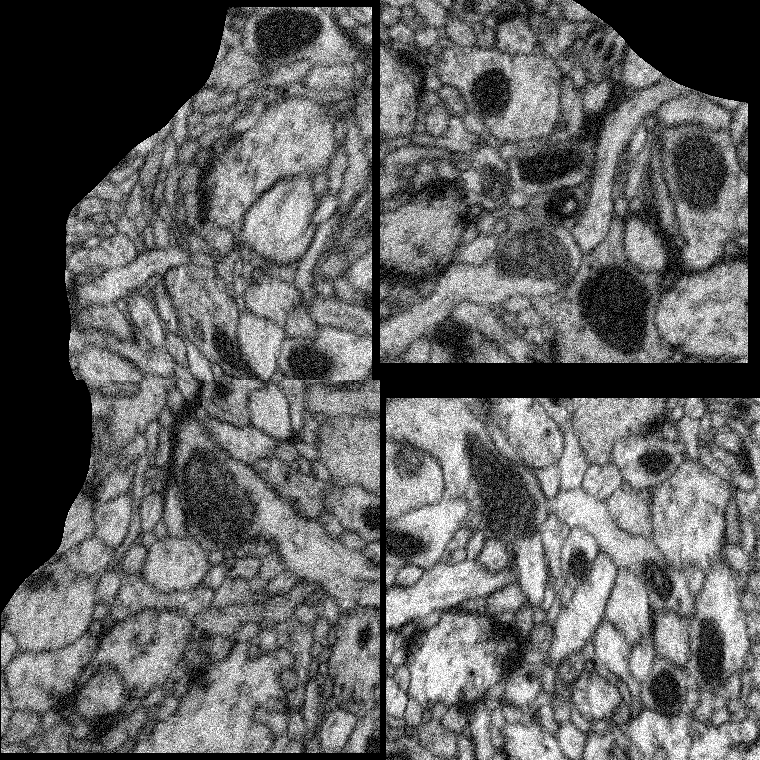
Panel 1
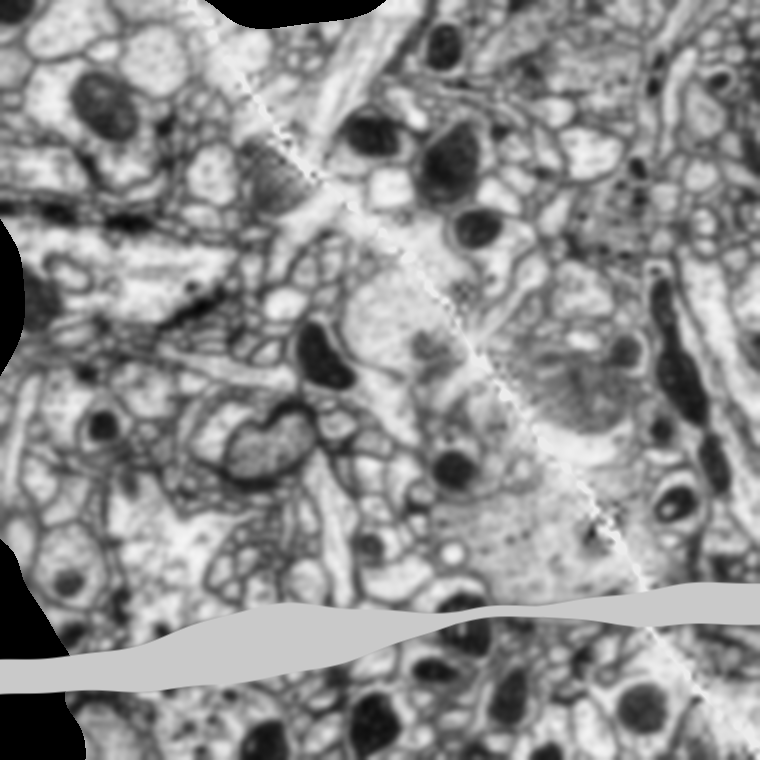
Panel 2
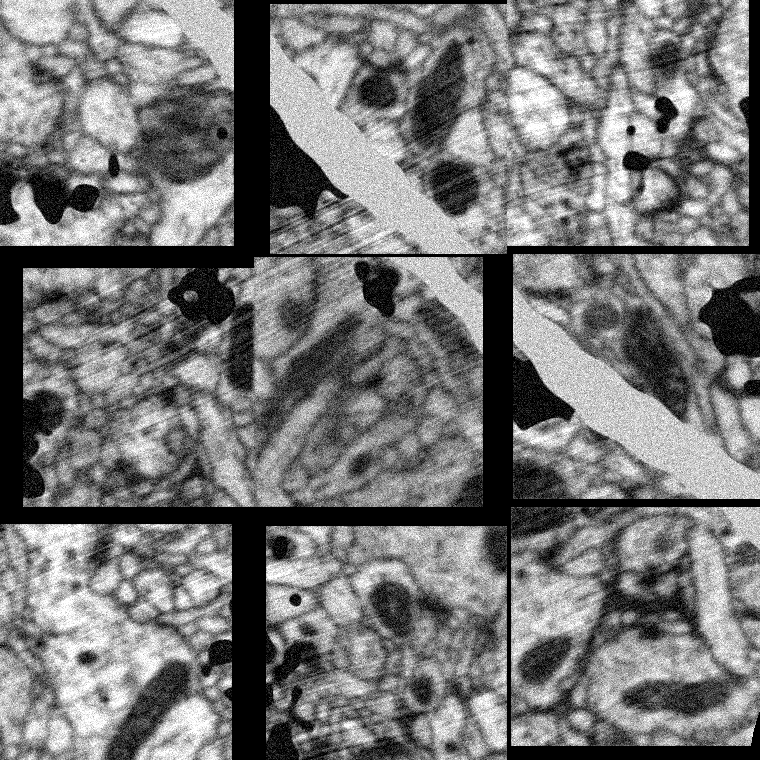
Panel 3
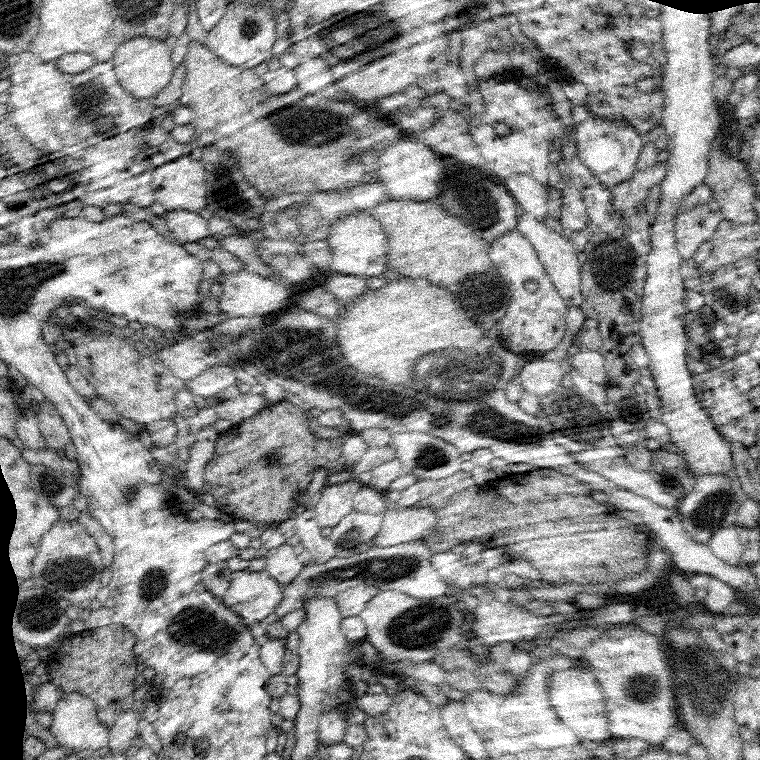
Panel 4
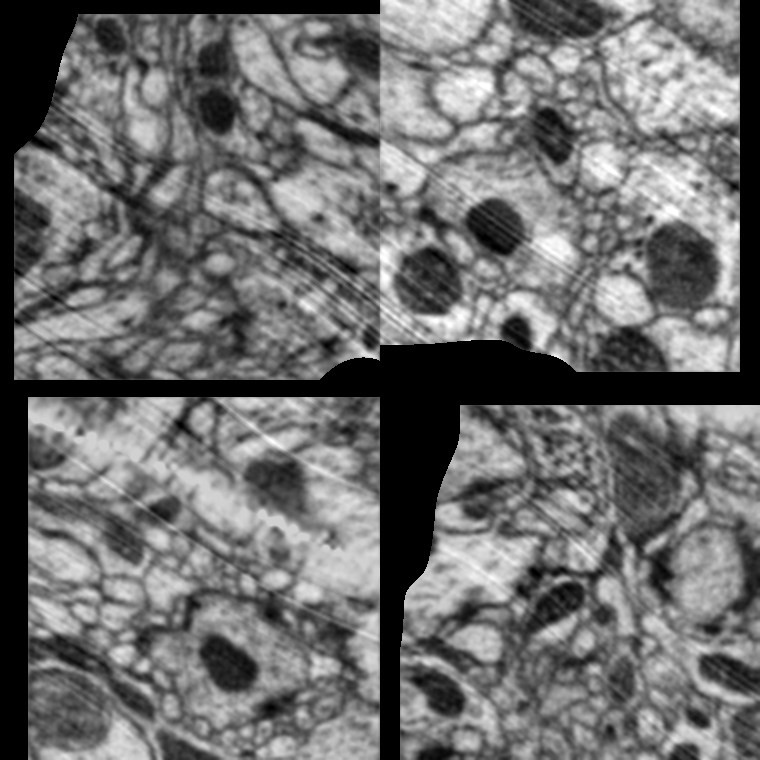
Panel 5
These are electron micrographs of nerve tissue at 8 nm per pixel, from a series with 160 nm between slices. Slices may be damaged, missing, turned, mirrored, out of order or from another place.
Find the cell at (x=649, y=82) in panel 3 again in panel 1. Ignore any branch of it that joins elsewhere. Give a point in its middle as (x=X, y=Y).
(x=235, y=70)

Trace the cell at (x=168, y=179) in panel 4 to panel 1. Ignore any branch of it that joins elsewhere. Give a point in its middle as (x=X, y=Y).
(x=172, y=564)

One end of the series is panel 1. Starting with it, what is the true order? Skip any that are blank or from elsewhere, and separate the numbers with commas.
1, 3, 2, 4, 5

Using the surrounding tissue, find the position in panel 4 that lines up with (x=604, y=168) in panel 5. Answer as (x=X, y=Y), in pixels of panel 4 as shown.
(x=181, y=193)

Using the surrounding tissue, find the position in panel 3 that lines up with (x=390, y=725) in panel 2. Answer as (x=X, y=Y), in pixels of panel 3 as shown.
(x=326, y=670)

